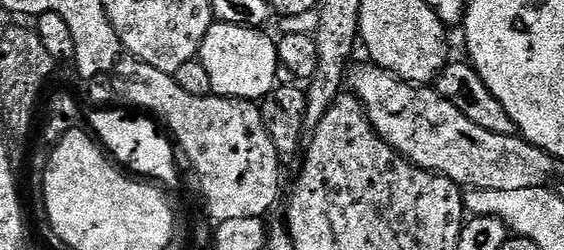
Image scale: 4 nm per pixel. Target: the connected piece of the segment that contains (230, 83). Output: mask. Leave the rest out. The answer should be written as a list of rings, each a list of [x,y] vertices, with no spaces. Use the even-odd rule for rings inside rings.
[[[213,22],[211,29],[207,29],[207,37],[203,37],[199,58],[203,69],[207,69],[207,78],[211,81],[214,95],[223,98],[239,98],[260,101],[273,92],[278,86],[277,73],[277,45],[271,38],[265,36],[264,30],[255,27],[244,27],[234,23],[224,26]],[[225,31],[229,40],[225,43]],[[229,50],[229,55],[225,52]]]

